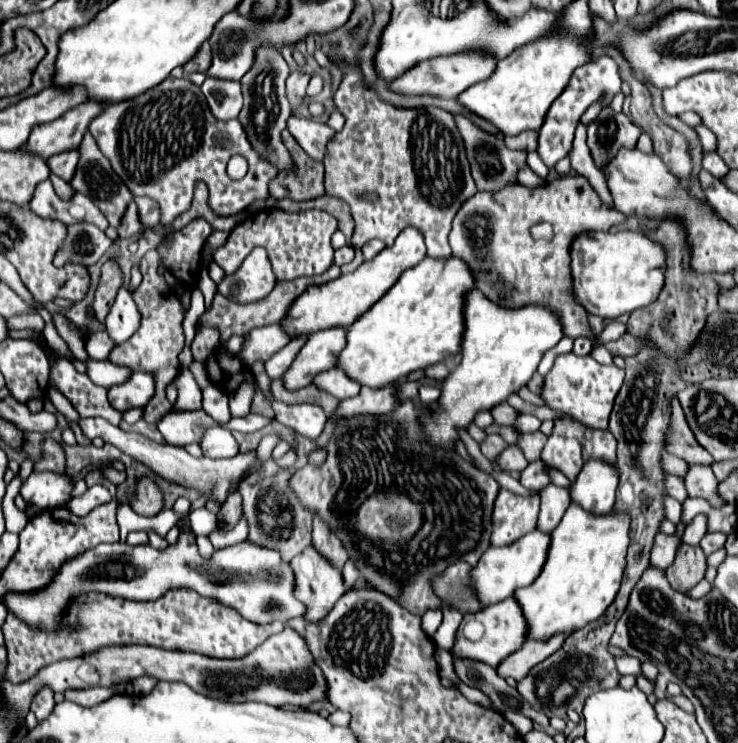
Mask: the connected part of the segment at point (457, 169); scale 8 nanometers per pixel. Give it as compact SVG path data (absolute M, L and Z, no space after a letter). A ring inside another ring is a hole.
M356 69L346 71L344 79L334 93L336 109L346 117L344 129L336 133L334 141L328 145L328 153L324 157L324 187L326 195L344 199L354 217L354 235L350 239L352 247L362 249L368 241L380 239L388 247L394 243L398 233L406 227L414 227L424 235L428 257L432 259L448 259L452 257L450 245L448 245L448 233L454 215L462 207L462 203L476 193L476 185L446 185L446 171L452 171L454 181L468 183L462 177L462 151L464 143L458 133L458 127L454 123L454 117L442 109L428 107L428 109L394 109L392 105L378 99L378 95L370 89L362 87L362 77ZM370 191L378 193L378 201L362 201L358 199L360 193Z

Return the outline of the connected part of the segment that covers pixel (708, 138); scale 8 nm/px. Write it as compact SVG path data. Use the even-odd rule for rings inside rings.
M698 125L698 127L694 127L694 129L696 129L696 133L698 133L698 139L700 139L700 143L702 143L702 149L712 151L712 149L714 149L714 145L712 145L714 133L710 133L710 129L706 129L704 125Z

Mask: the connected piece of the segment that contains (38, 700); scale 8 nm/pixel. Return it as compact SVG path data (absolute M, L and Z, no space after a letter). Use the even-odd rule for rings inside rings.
M42 687L42 689L38 689L38 693L32 697L32 703L30 703L30 709L34 711L34 715L36 715L36 719L40 721L42 717L48 717L48 713L50 713L50 709L54 707L54 699L52 699L52 689L48 687Z

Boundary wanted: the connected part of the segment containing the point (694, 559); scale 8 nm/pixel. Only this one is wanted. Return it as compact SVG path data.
M682 543L678 547L674 563L666 569L666 577L676 591L688 593L698 581L704 579L704 571L706 571L706 555L702 553L702 549Z

